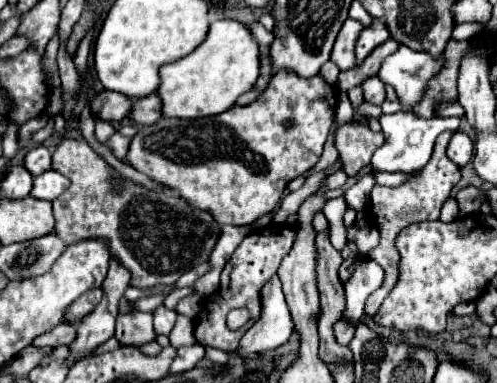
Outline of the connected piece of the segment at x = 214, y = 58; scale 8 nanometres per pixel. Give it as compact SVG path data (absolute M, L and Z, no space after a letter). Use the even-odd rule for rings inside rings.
M233 19L211 23L207 39L193 51L193 55L161 67L159 97L163 103L163 115L199 119L227 111L235 105L235 99L249 91L257 81L259 55L259 45L247 25Z

